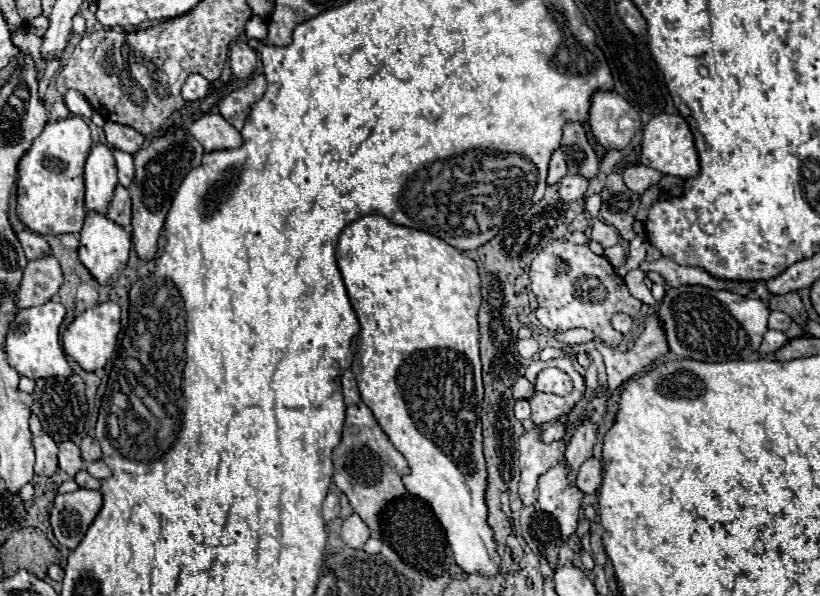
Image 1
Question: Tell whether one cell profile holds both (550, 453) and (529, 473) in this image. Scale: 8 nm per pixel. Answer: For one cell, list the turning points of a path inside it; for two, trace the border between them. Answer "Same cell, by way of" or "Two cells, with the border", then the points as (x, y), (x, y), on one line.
Same cell, by way of (543, 467)

